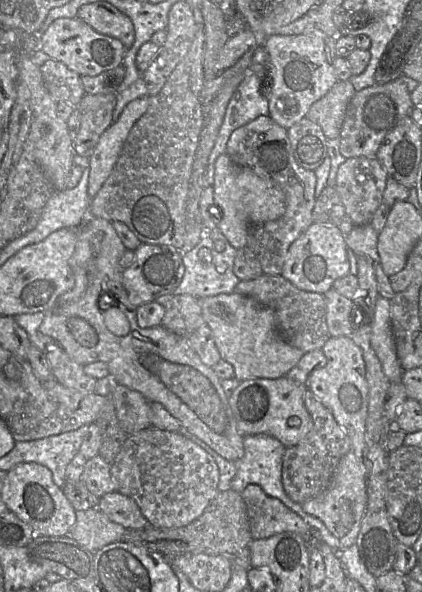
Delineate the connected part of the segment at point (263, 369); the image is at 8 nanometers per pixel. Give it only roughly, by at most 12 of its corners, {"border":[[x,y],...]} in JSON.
{"border":[[232,292],[198,298],[240,382],[285,376],[304,354],[274,312]]}

